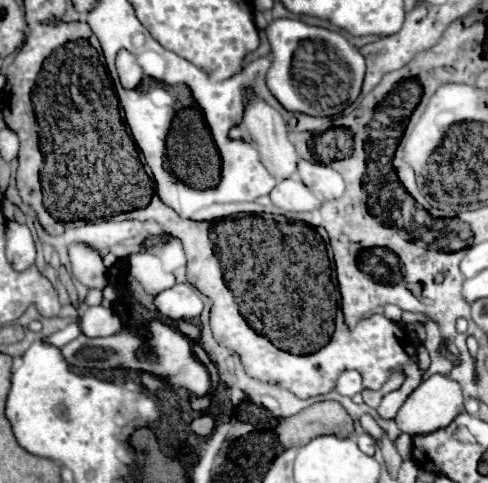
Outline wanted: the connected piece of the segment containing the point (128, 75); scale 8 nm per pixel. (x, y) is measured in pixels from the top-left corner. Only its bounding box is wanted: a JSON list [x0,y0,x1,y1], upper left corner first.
[116,50,142,90]

